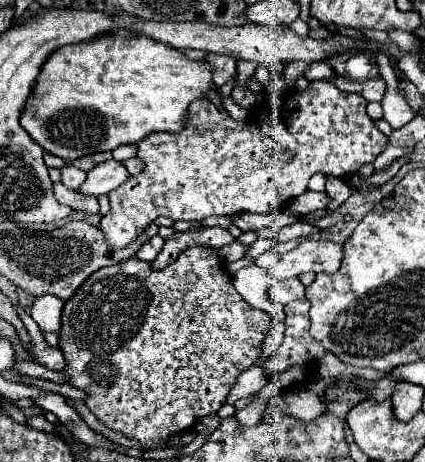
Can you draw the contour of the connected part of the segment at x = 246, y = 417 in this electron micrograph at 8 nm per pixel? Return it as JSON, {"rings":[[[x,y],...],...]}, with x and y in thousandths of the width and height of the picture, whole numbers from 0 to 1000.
{"rings":[[[593,868],[569,890],[555,894],[555,907],[569,916],[569,924],[593,924],[616,907],[616,894],[626,890],[626,868]]]}

